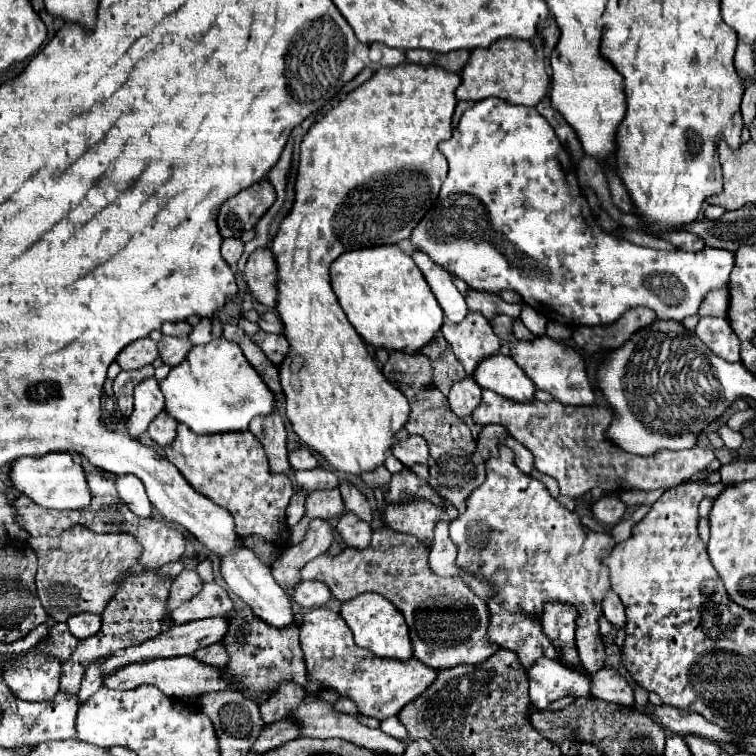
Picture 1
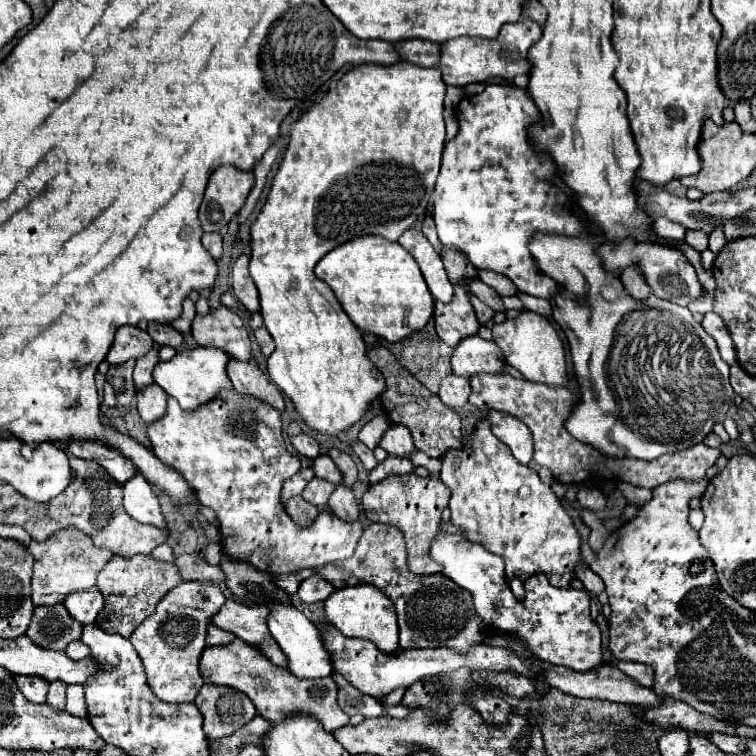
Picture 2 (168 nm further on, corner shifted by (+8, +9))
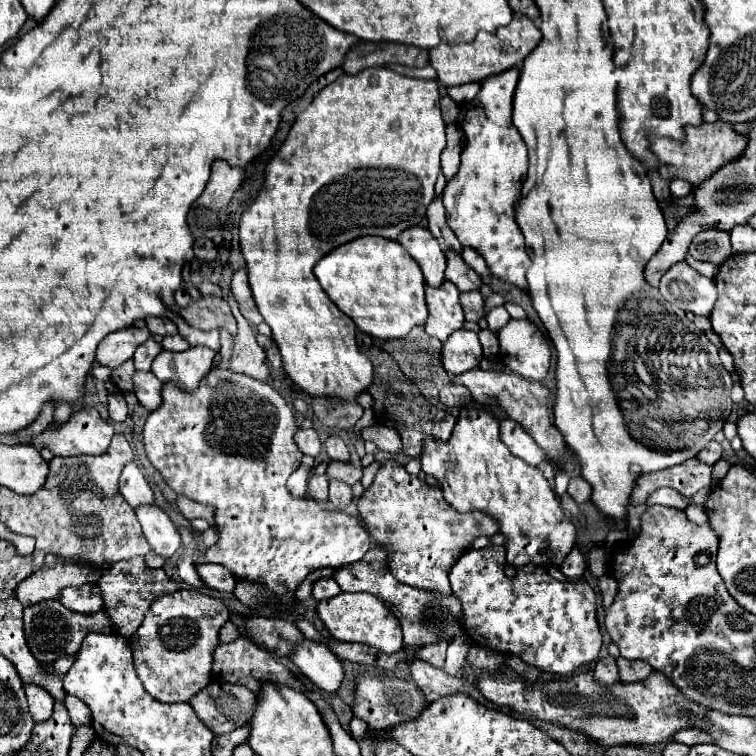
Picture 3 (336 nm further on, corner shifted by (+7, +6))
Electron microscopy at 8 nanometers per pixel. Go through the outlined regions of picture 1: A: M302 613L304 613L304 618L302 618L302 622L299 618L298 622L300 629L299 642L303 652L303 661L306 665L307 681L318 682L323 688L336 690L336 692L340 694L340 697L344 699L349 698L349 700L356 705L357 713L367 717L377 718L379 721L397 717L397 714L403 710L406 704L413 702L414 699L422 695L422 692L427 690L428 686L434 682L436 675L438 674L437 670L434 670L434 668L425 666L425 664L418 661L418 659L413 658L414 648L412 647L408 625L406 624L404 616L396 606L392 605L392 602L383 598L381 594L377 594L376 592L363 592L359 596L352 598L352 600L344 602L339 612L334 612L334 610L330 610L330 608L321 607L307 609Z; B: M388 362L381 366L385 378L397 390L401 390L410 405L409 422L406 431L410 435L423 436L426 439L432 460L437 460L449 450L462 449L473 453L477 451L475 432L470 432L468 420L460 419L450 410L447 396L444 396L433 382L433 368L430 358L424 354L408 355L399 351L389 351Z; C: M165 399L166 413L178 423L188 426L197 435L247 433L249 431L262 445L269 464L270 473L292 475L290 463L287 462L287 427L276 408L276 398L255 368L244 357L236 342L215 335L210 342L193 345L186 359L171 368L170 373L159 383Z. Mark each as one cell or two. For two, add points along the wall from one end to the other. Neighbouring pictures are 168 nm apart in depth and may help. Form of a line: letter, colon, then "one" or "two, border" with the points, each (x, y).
A: two, border (339, 612), (357, 645), (366, 647), (380, 657), (402, 660), (412, 657)
B: one
C: two, border (276, 410), (268, 416), (255, 417), (249, 423), (248, 430)

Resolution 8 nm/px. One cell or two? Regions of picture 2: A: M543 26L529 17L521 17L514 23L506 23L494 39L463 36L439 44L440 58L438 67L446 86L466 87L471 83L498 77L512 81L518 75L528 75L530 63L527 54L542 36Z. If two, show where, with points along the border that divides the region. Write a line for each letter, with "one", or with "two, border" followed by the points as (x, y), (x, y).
A: one

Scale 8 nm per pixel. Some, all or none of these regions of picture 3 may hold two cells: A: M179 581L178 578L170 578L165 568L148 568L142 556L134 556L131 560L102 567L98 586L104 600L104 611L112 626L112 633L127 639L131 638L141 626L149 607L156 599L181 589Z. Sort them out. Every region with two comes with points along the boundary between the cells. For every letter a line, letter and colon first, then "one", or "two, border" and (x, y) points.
A: one

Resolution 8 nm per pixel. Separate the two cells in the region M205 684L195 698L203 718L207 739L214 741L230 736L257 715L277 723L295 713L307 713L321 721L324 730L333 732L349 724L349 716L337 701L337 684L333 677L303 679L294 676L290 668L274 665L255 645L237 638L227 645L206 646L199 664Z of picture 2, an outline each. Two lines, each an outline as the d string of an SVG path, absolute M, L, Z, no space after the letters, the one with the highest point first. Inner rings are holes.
M237 638L227 645L206 646L199 664L205 684L238 689L256 706L257 715L277 723L295 713L307 713L321 721L324 730L333 732L349 724L349 716L340 709L337 701L337 684L333 677L303 679L294 676L290 668L274 665L255 645Z
M204 684L193 702L202 713L203 730L211 741L230 736L257 714L246 694L228 686Z

